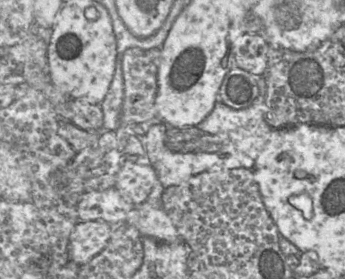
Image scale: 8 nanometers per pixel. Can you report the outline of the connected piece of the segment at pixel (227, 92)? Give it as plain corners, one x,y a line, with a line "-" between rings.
239,67
231,69
219,88
219,101
236,110
249,107
259,95
256,76

